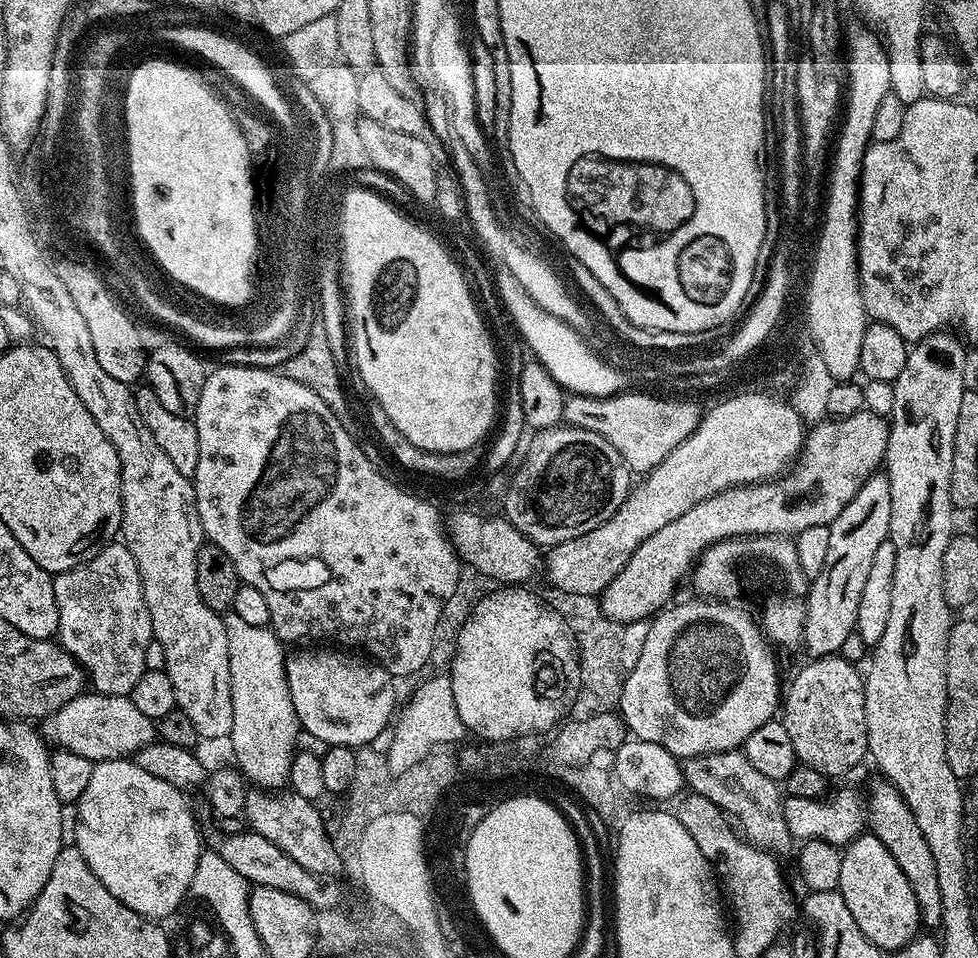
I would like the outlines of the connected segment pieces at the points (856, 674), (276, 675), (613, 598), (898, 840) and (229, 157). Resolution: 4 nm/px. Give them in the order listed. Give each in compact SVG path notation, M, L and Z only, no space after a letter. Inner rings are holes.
M839 654L835 656L818 656L807 661L796 672L796 677L792 680L792 685L787 685L786 691L782 696L782 719L786 730L790 733L790 742L794 742L794 750L796 751L797 761L806 766L810 766L814 770L818 770L823 776L835 778L843 772L848 772L851 768L856 768L860 764L860 759L868 756L868 735L866 734L866 698L864 697L864 676L861 669L855 663L847 660Z
M231 610L223 613L223 618L226 626L226 646L230 654L230 690L234 702L234 726L230 743L232 752L236 755L235 767L239 768L255 787L265 790L283 789L288 782L290 762L298 748L296 735L301 735L302 732L300 722L296 718L294 702L290 702L290 686L286 682L285 645L271 627L247 624Z
M863 410L850 414L848 417L825 418L819 423L813 423L807 429L804 437L804 449L787 474L781 475L775 480L763 484L750 484L738 488L728 488L724 492L714 494L698 506L686 510L682 518L674 518L662 530L650 534L646 542L630 554L630 562L622 566L622 570L606 586L606 590L600 593L600 611L606 618L610 618L615 624L625 626L636 620L645 621L648 617L661 611L673 599L676 587L680 579L687 577L694 567L694 561L701 556L711 544L717 544L720 540L729 540L732 536L786 536L795 538L800 531L807 530L810 526L828 526L846 510L846 502L862 490L862 486L870 477L881 471L884 455L888 449L888 426L889 421L884 420L876 412Z
M876 778L866 791L866 824L871 835L877 836L894 854L894 862L906 874L906 882L910 882L910 890L914 890L914 898L918 898L920 922L925 929L936 930L942 922L942 893L938 891L938 870L934 866L934 858L930 858L930 846L926 846L918 822L914 822L914 814L910 814L910 806L898 794L898 790L888 780Z
M151 58L145 59L132 69L132 85L126 93L124 121L128 127L128 137L132 139L134 210L140 212L142 234L148 237L150 250L155 250L156 257L193 288L233 301L241 299L246 294L244 266L252 254L252 188L248 188L248 160L244 160L244 140L240 140L241 125L232 117L231 110L190 69L183 68L172 60Z

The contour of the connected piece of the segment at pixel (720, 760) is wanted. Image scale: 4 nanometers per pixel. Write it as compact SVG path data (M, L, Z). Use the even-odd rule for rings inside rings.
M743 751L715 752L705 756L690 756L683 761L682 767L685 785L691 791L702 794L702 798L710 798L710 802L714 802L714 806L721 808L724 815L734 821L740 835L748 843L755 848L762 848L765 852L773 854L781 854L780 852L786 851L788 847L793 847L794 841L790 830L786 826L784 796L782 795L781 785L775 780L766 778L766 774L761 774L756 767L750 766L750 762L744 757Z

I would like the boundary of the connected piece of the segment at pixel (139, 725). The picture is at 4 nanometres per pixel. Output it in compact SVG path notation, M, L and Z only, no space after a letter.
M95 690L81 692L73 700L66 702L66 706L59 708L54 715L47 717L42 724L42 735L49 745L65 748L74 754L82 754L82 758L93 762L135 757L136 752L142 750L142 746L151 744L157 739L156 721L142 714L137 706L134 706L129 695L115 696L114 694L102 694Z

